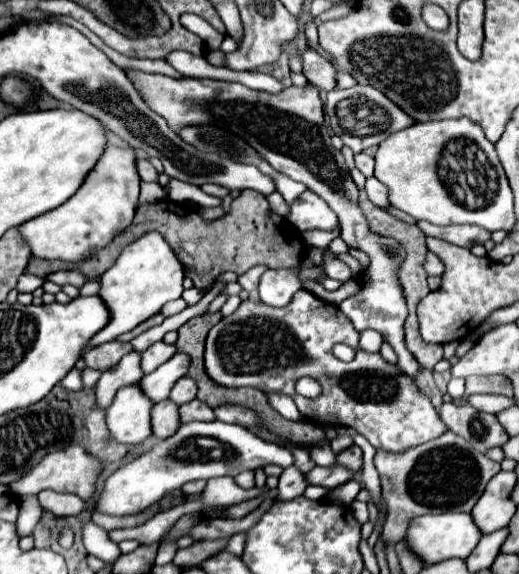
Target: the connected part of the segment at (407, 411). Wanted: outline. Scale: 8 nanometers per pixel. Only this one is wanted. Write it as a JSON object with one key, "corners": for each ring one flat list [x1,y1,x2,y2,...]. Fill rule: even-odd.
{"corners":[[252,267,240,275,238,283,250,297,208,333,204,367,216,385,248,385,264,393,284,393,294,399,296,407,310,421,320,421,322,427,328,427,328,423,354,427,370,445,388,453,404,453,444,433,446,425,440,421,430,399,418,389,416,381,402,373,398,365,386,363,380,353,360,351,360,333,338,307,305,289,297,291,286,307,276,309,264,305,258,297,258,279,264,271,266,267],[336,343,354,347,356,357,350,363,336,359,332,353],[300,377,316,379,322,393,316,399,298,395,294,387]]}

